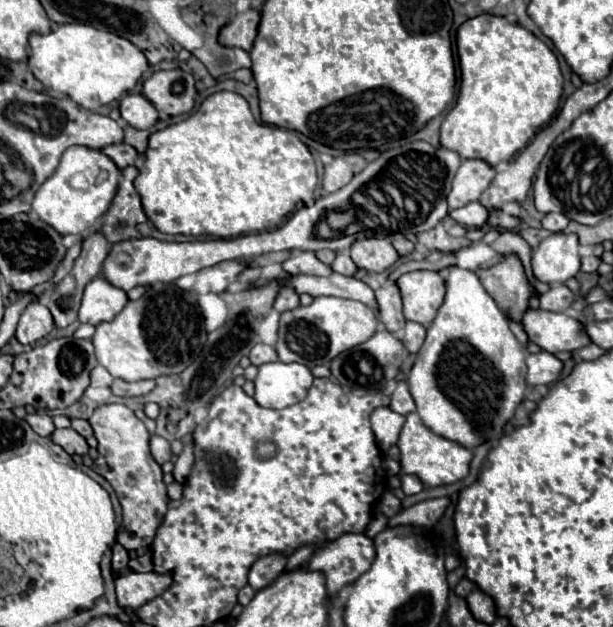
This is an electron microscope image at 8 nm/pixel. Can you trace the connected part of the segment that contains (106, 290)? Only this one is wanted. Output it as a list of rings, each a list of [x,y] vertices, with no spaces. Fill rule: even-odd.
[[[95,278],[93,282],[87,284],[81,310],[79,310],[79,320],[89,322],[97,326],[99,322],[109,322],[123,310],[123,306],[129,302],[127,292],[121,288],[111,286],[105,278]]]

